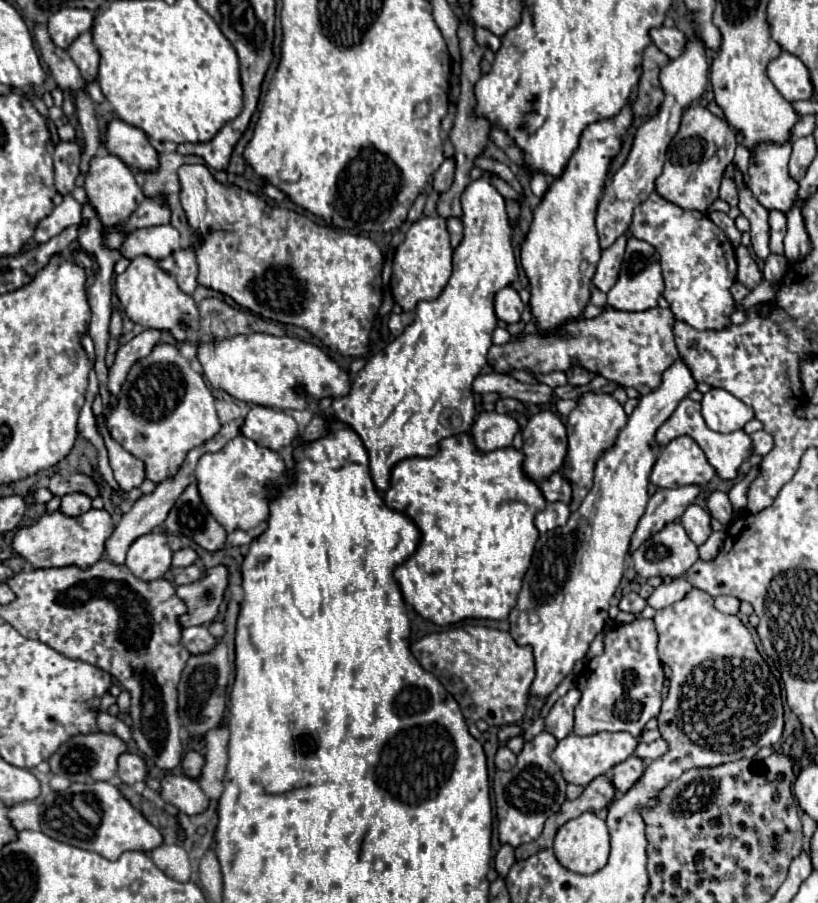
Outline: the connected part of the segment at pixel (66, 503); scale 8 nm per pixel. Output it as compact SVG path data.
M72 493L72 495L64 495L62 503L60 503L60 511L64 515L82 515L86 511L92 509L92 499L84 493Z

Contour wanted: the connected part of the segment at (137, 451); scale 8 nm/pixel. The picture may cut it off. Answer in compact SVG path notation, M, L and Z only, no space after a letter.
M168 343L156 345L146 359L134 363L106 425L116 443L146 463L146 477L154 483L174 477L186 453L212 439L222 427L204 377L190 369L176 345Z

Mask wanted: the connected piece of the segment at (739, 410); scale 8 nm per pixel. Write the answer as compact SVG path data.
M712 389L702 399L702 415L712 431L732 433L754 419L754 409L724 389Z

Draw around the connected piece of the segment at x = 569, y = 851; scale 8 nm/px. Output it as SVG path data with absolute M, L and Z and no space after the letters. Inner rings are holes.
M582 813L576 819L570 819L566 825L558 829L558 835L554 839L554 853L556 859L574 873L596 873L608 863L610 855L610 833L606 827L606 821L600 819L594 813Z

